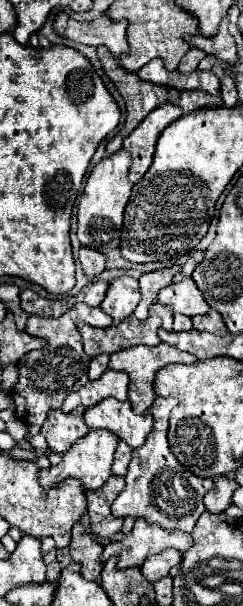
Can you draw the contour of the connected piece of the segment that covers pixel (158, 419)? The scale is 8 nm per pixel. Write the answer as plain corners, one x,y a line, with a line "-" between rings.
157,396
155,402
147,408
147,412
153,416
153,430
149,432
145,444
141,448
133,450
129,472
125,476
127,486
115,498
111,512
113,512
113,516
145,518
149,524
161,524
163,528
169,528
169,530
191,532
195,522
199,520
199,516
205,510
203,496
207,490
213,488
215,478
195,476
185,466
181,466
179,460
173,456
169,442
167,442
167,420
169,420
169,412
173,410
175,404
177,404
177,398

